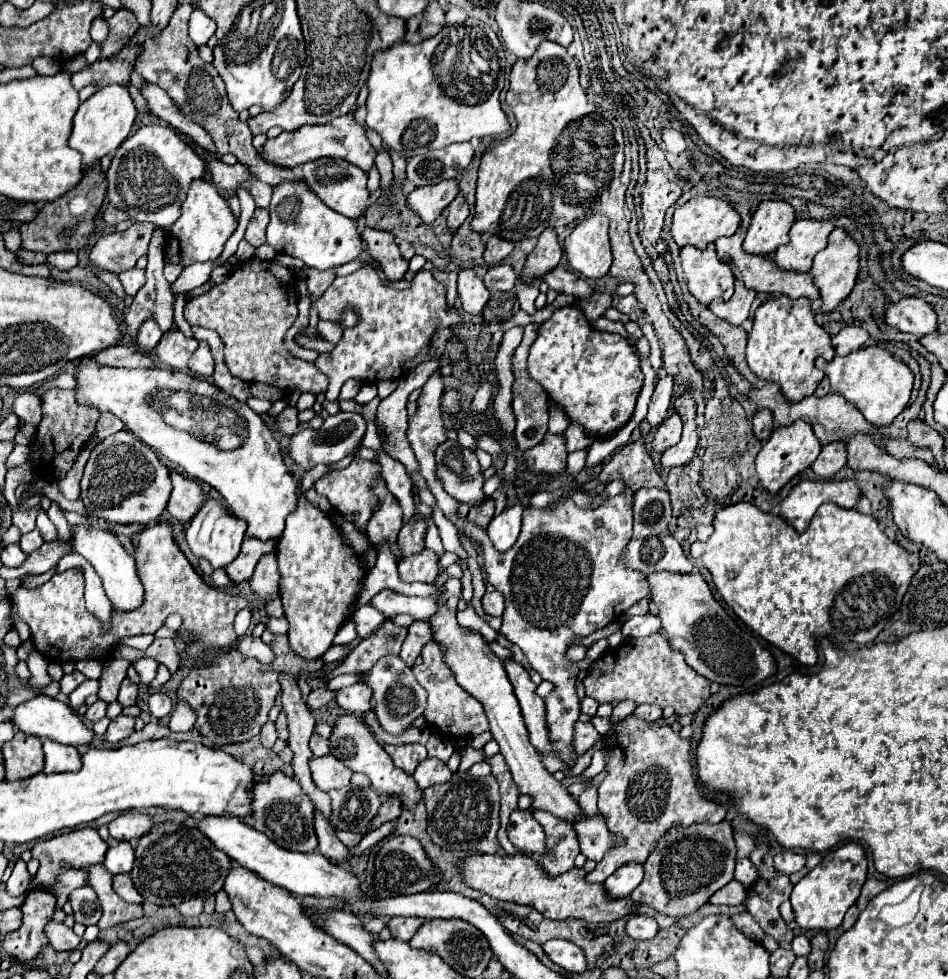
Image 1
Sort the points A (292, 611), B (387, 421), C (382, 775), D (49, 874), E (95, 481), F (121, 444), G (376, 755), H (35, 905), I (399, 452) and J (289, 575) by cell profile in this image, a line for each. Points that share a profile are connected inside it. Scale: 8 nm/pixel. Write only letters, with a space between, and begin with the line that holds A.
A J
B I
C G
D
E F
H

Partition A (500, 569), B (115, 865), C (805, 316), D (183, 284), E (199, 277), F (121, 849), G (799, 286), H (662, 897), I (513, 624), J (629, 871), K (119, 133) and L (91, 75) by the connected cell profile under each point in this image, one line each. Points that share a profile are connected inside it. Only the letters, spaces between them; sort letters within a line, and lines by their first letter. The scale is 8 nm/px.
A I
B F
C
D E
G
H
J
K
L

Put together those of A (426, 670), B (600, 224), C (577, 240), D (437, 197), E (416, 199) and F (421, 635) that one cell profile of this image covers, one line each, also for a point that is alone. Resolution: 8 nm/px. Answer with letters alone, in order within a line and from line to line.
A
B C
D E
F

